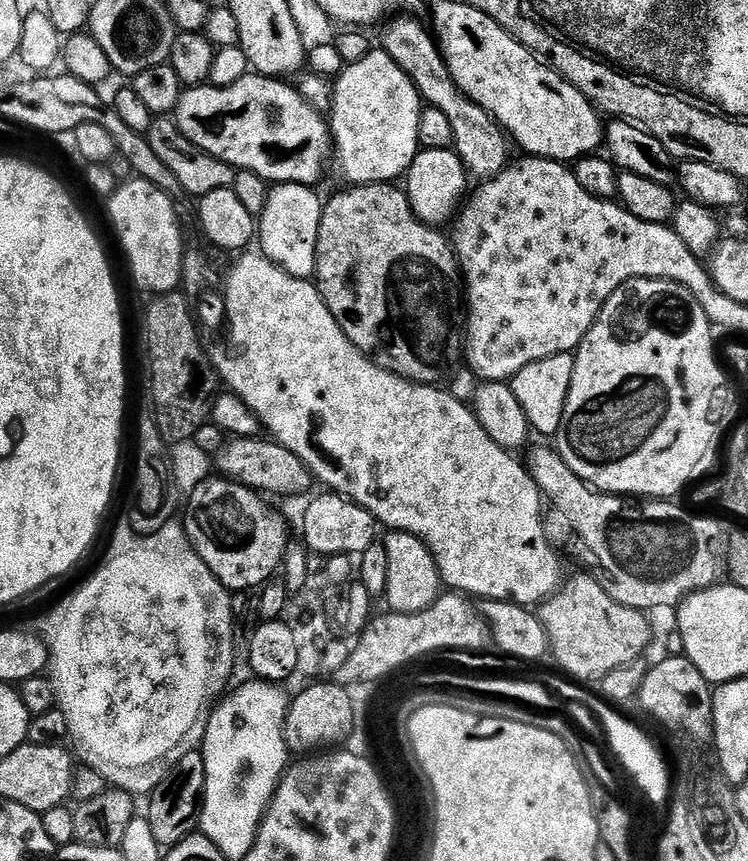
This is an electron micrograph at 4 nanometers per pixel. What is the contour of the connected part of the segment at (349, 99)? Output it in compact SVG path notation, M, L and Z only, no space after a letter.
M371 50L360 60L349 63L335 79L330 114L331 139L334 141L334 156L340 159L340 168L349 185L387 184L396 182L407 173L414 162L420 144L420 114L422 97L390 54Z

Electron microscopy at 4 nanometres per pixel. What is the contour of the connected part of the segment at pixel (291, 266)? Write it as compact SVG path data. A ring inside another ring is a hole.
M274 184L268 189L268 197L266 198L266 206L268 212L300 212L304 214L300 220L300 224L306 226L304 234L300 234L300 230L294 230L290 226L290 220L294 218L284 218L284 214L276 216L274 220L258 220L258 228L266 228L266 234L258 234L258 248L268 259L273 260L282 270L286 270L294 278L302 278L303 280L315 277L316 275L316 247L318 246L318 226L320 219L324 213L322 200L316 197L315 187L307 184ZM290 194L294 194L294 200L290 198Z

